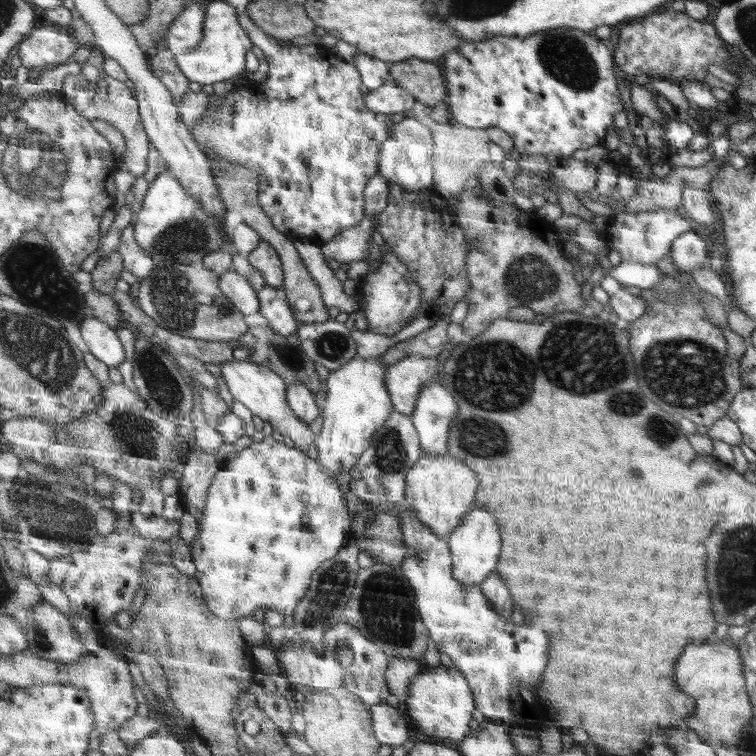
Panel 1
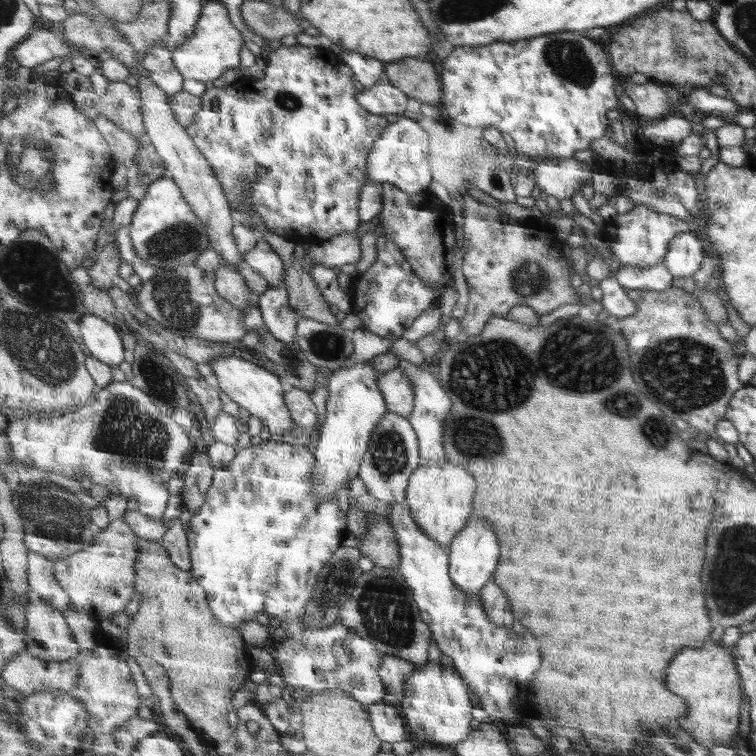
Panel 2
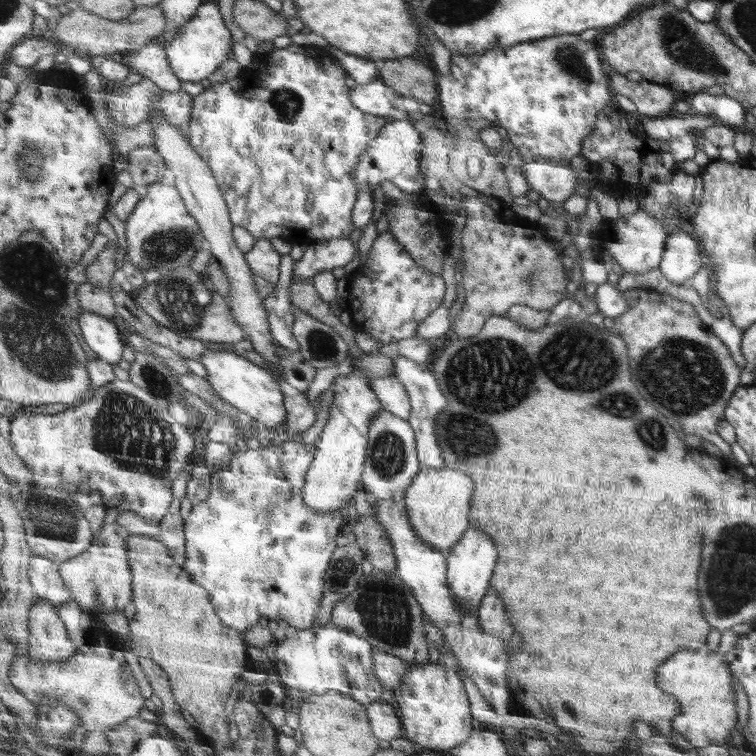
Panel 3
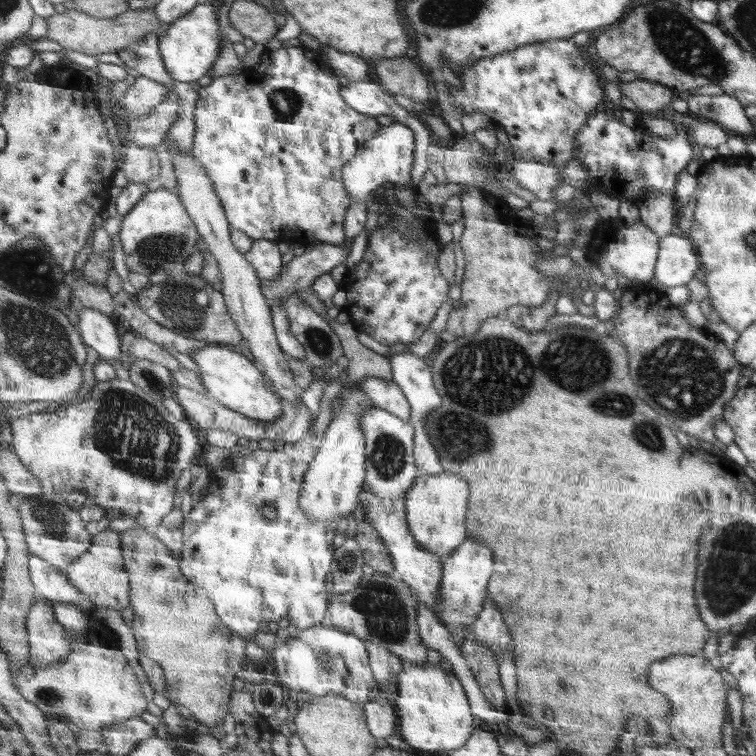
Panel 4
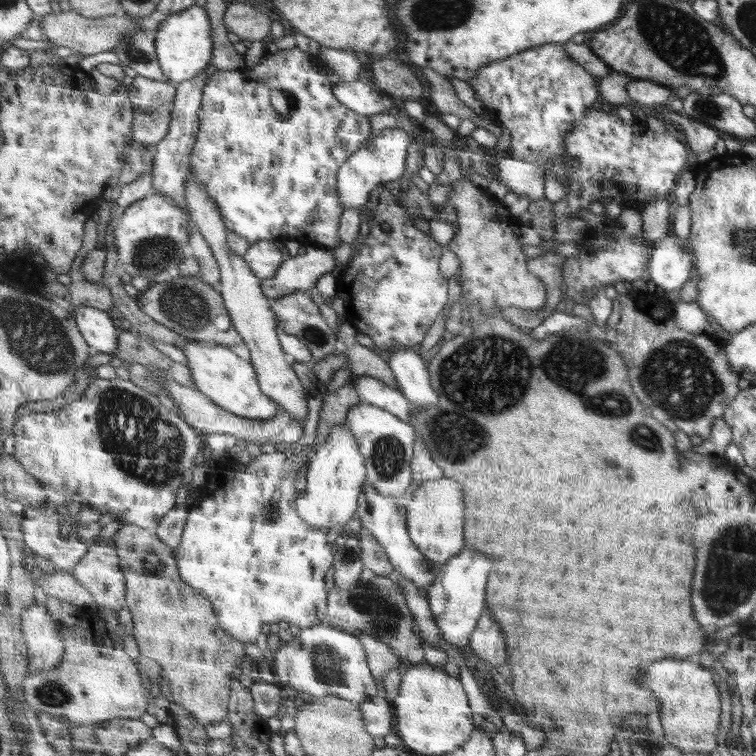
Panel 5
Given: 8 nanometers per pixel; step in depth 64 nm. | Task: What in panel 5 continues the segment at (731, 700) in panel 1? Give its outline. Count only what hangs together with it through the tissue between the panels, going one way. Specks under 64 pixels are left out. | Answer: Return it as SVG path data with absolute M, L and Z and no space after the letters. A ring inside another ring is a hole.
M666 658L662 662L654 662L650 672L644 676L644 684L661 702L659 723L666 740L681 749L682 752L708 752L714 748L714 734L718 732L720 722L720 696L714 686L714 676L708 669L702 668L694 661L674 660ZM704 730L708 734L704 744Z

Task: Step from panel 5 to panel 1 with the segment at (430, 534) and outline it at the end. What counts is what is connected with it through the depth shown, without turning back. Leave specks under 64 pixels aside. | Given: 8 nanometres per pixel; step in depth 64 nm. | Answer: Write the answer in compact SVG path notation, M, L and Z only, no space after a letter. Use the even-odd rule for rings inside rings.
M423 448L417 464L407 473L407 482L404 502L415 509L420 521L430 527L436 536L446 540L472 509L472 502L476 502L477 489L480 487L476 471L472 472L449 451L446 454L427 454Z

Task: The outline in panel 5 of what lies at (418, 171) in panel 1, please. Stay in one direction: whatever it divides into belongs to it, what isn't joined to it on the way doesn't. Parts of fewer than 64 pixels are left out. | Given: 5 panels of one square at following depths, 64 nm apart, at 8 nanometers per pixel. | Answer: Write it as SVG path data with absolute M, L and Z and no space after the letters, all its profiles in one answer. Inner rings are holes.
M386 129L371 138L341 166L337 174L337 193L340 194L341 206L348 208L363 208L368 203L370 192L386 181L398 180L404 176L406 158L410 156L410 137L404 129Z

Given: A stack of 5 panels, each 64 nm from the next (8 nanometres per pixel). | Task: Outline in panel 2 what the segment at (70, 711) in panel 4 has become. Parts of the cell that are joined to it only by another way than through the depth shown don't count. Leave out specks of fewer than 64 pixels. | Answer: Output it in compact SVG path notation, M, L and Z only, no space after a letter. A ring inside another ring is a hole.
M103 645L96 650L83 649L80 656L69 661L42 660L33 656L27 648L5 666L1 675L10 686L26 696L57 688L72 693L86 705L91 716L89 728L96 733L114 733L131 718L138 716L143 706L129 656L118 656L116 650L108 650Z

